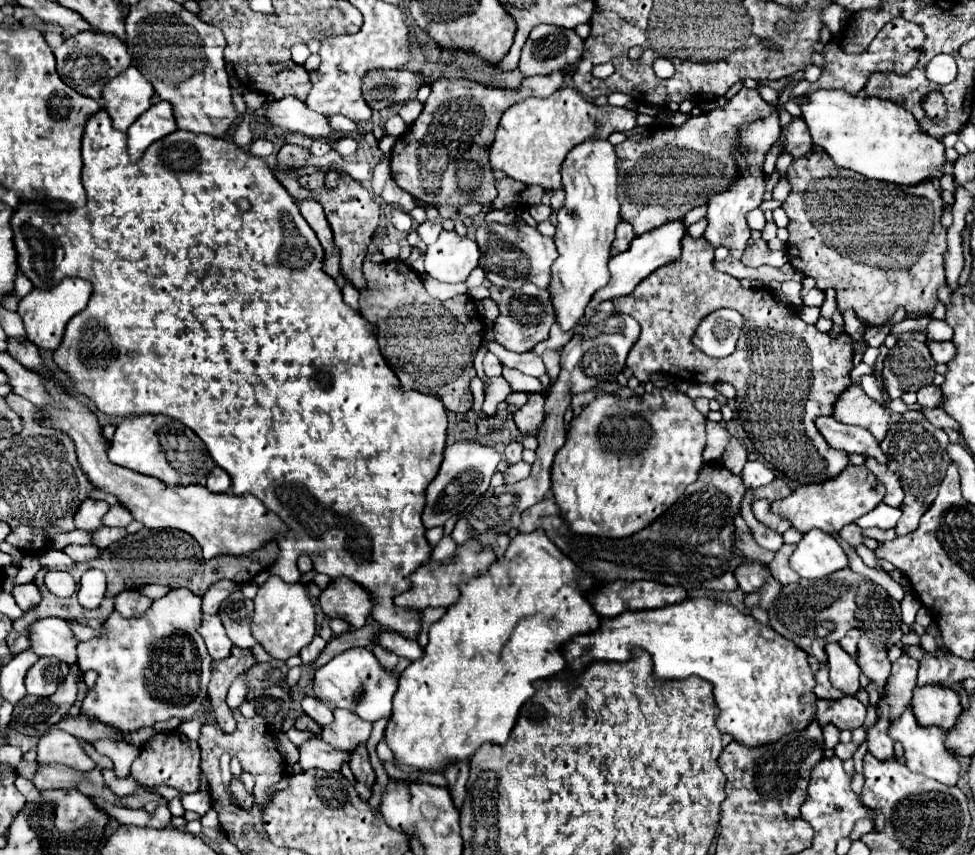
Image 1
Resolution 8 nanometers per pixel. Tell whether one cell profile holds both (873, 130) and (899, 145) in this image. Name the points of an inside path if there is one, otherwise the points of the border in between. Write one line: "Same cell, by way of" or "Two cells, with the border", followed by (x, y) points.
Same cell, by way of (886, 141)

